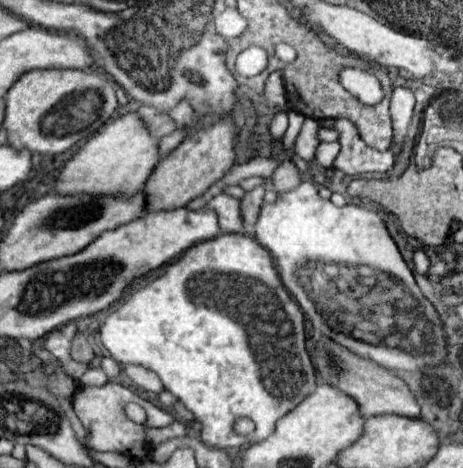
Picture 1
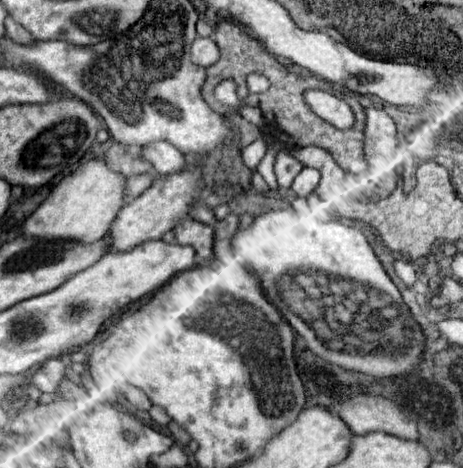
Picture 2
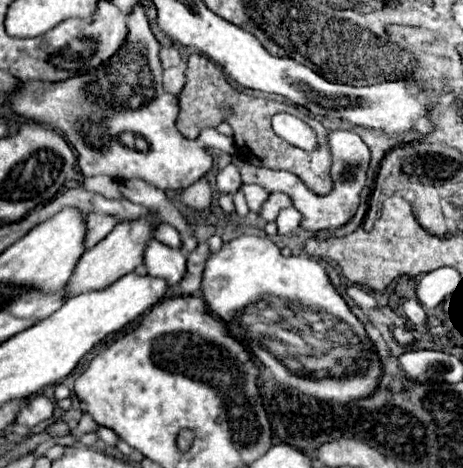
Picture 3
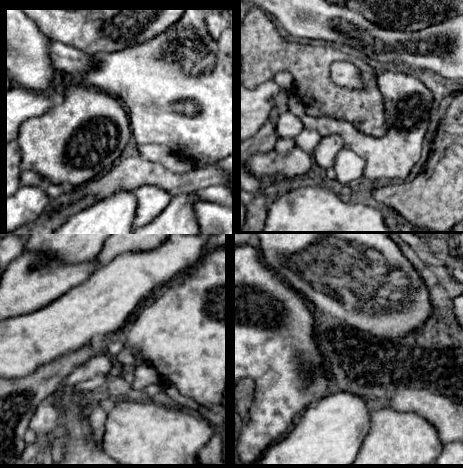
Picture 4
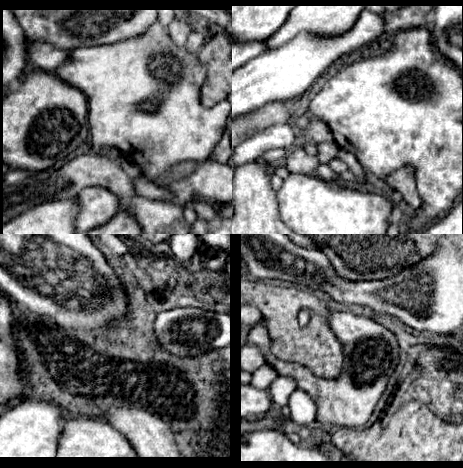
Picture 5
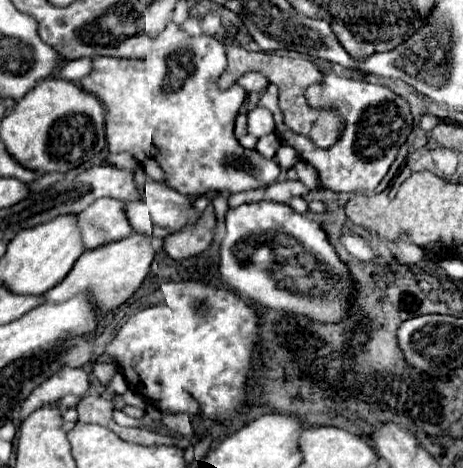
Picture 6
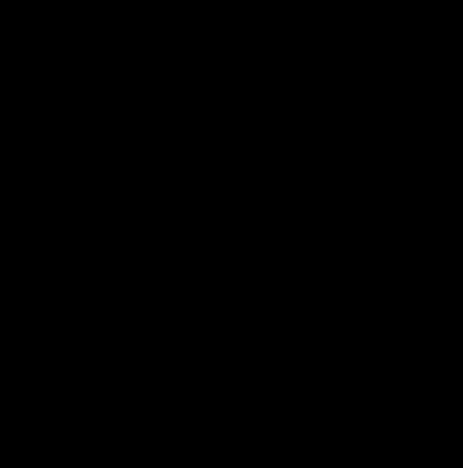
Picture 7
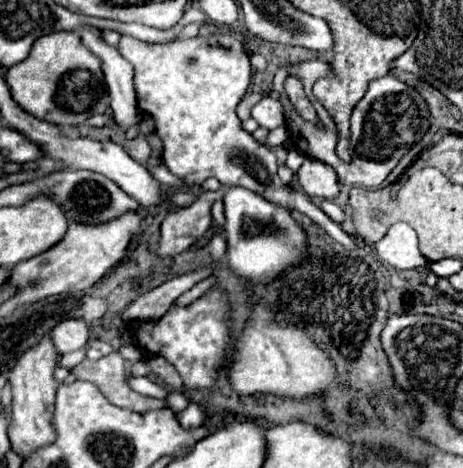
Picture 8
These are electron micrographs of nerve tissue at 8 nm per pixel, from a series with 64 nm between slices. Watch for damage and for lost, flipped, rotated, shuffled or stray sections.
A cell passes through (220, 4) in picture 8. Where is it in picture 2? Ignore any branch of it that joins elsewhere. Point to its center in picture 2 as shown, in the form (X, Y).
(205, 52)

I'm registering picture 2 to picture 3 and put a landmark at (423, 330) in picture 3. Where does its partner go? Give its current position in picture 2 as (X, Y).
(454, 300)

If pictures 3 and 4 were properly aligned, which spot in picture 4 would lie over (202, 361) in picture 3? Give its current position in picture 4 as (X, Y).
(263, 310)

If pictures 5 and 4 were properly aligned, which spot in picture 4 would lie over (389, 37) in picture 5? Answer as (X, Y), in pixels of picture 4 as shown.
(201, 259)

